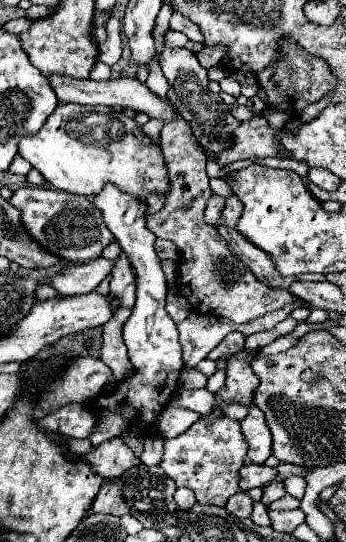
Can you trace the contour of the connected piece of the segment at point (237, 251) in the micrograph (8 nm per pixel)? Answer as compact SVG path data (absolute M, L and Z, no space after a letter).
M237 196L227 198L227 206L223 210L223 220L217 224L217 230L227 240L231 254L235 258L239 258L239 262L243 262L255 274L255 278L259 278L267 286L289 288L293 280L283 278L279 274L273 258L265 250L259 250L257 246L247 242L247 238L243 238L243 234L239 234L239 230L235 230L235 222L241 218L241 210L243 210L243 204L237 200Z

